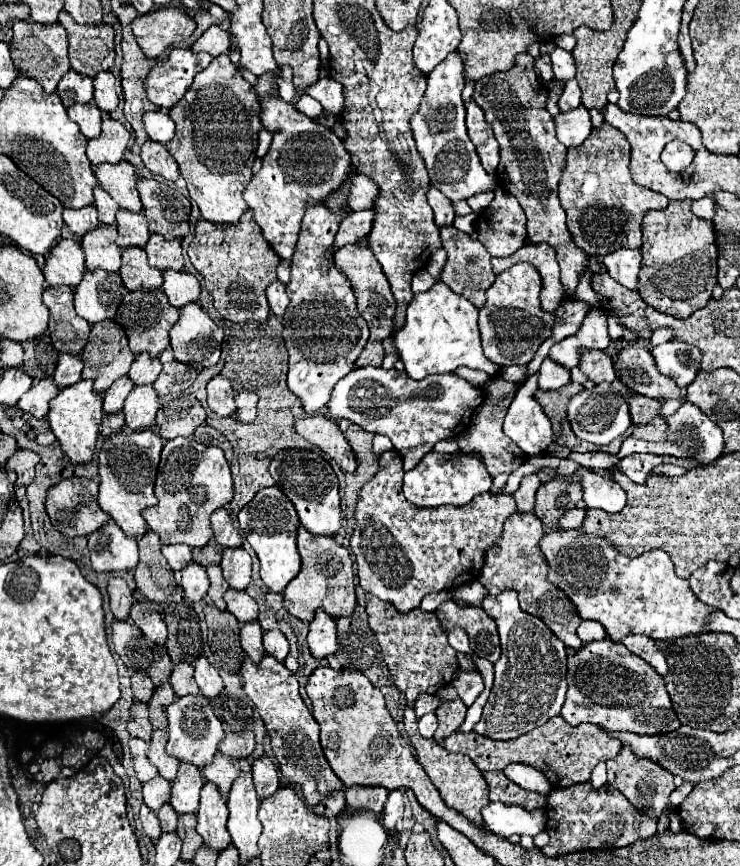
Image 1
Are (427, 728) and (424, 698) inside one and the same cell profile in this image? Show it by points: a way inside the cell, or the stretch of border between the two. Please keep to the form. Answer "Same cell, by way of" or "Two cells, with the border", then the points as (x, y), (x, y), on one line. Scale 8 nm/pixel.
Two cells, with the border (419, 718), (423, 717), (423, 715), (426, 715), (427, 713), (435, 712)

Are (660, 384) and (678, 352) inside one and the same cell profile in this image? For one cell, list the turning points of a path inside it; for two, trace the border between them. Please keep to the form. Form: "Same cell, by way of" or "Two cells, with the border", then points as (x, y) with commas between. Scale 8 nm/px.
Two cells, with the border (651, 350), (658, 370), (663, 375), (673, 378), (673, 381), (685, 391)

